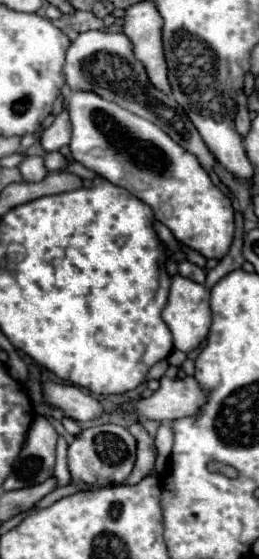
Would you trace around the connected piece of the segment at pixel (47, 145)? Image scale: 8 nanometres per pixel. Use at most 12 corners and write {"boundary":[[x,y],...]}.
{"boundary":[[62,111],[42,133],[46,153],[70,145],[70,119]]}

